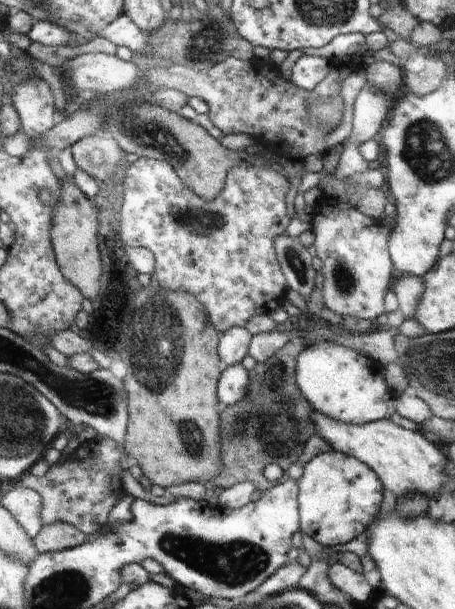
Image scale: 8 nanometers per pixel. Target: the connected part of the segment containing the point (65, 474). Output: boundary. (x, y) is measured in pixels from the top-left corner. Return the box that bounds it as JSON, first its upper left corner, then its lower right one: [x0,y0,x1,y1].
[23,434,124,536]

